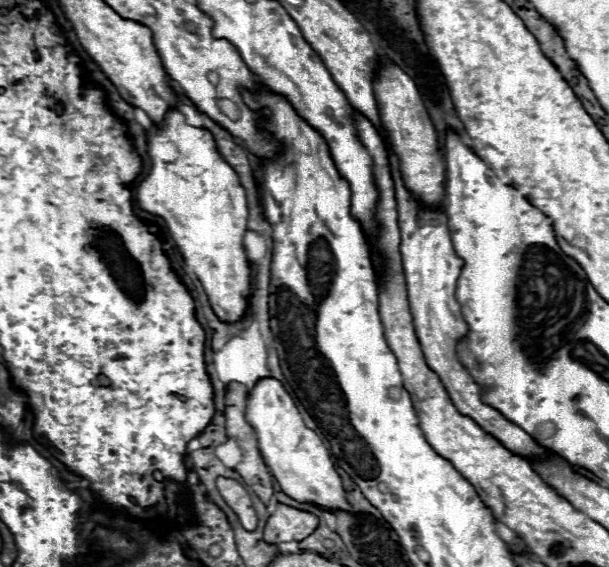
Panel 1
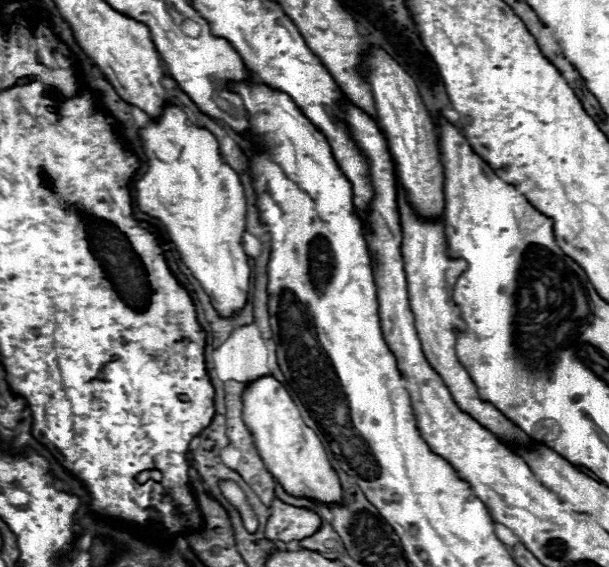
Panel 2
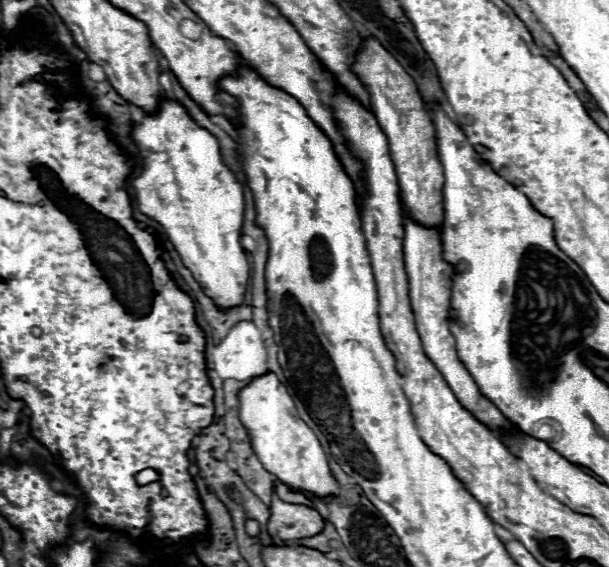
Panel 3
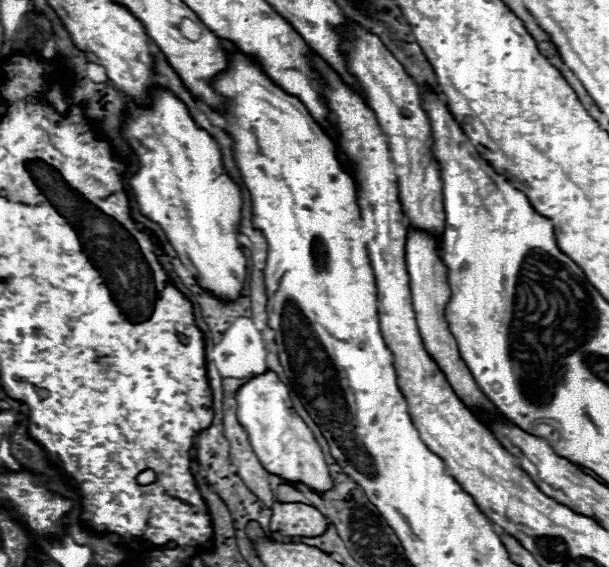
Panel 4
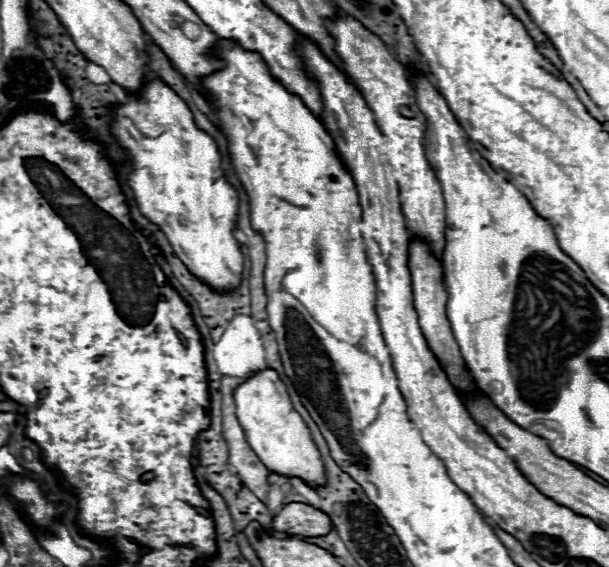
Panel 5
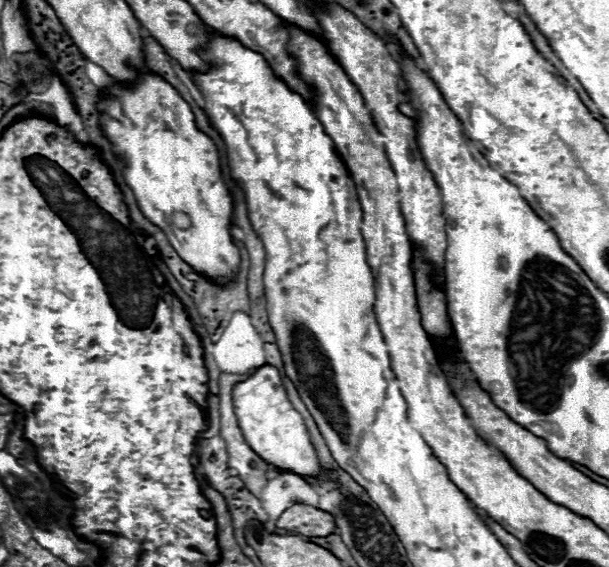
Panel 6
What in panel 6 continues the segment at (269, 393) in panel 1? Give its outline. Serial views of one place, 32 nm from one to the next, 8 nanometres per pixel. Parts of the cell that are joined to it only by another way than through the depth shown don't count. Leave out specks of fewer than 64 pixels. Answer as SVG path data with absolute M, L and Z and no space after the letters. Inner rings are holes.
M262 366L244 382L238 382L232 388L232 402L246 442L270 468L298 474L304 480L320 476L320 460L310 442L310 434L302 416L292 408L286 388L274 366Z

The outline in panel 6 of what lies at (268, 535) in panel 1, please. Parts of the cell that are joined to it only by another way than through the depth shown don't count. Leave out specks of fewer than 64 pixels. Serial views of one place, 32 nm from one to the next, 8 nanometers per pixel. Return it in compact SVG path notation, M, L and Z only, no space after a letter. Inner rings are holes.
M294 504L286 508L276 520L276 528L302 536L328 536L336 532L334 518L328 512L304 504Z

